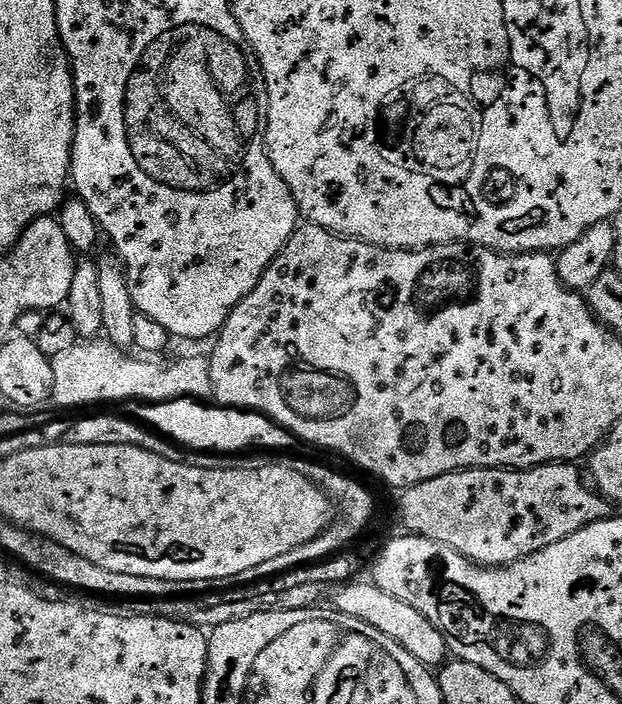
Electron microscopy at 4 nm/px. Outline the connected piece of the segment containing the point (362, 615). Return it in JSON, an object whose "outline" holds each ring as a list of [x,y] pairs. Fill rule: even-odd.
{"outline":[[[364,578],[341,584],[335,589],[335,592],[334,607],[337,612],[350,614],[350,618],[358,618],[358,622],[366,622],[370,626],[374,626],[374,630],[382,630],[382,634],[386,634],[386,638],[398,642],[398,646],[402,646],[402,650],[410,650],[410,654],[414,654],[414,658],[418,658],[418,662],[429,666],[440,666],[449,659],[448,643],[440,629],[414,606],[402,602],[402,598],[394,598],[394,594],[386,594],[382,590],[378,590],[376,584]]]}

